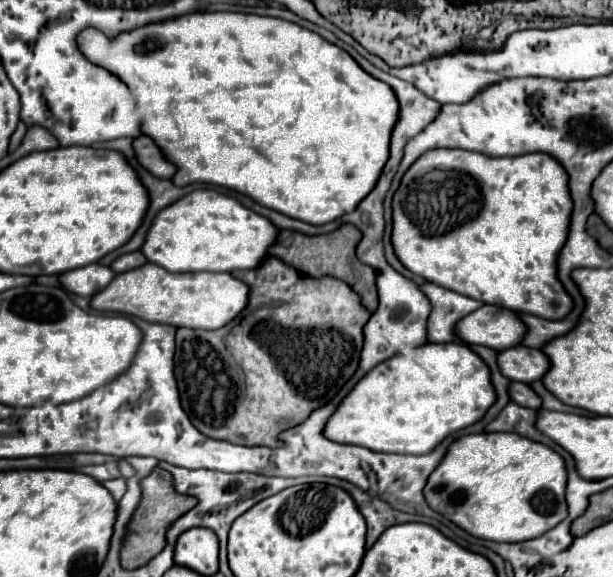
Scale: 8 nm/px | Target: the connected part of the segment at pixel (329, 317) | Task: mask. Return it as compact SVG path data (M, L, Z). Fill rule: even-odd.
M267 257L257 269L235 271L233 275L249 285L251 299L247 307L257 309L247 311L227 337L223 337L225 329L177 329L175 377L181 407L193 425L211 439L247 447L279 447L277 435L281 431L303 423L313 409L329 403L353 377L359 367L363 327L371 313L359 303L357 293L347 283L333 277L303 277L275 257ZM217 337L223 337L237 361L241 373L237 379L219 379L219 375L227 373L225 365L229 363L219 351Z

